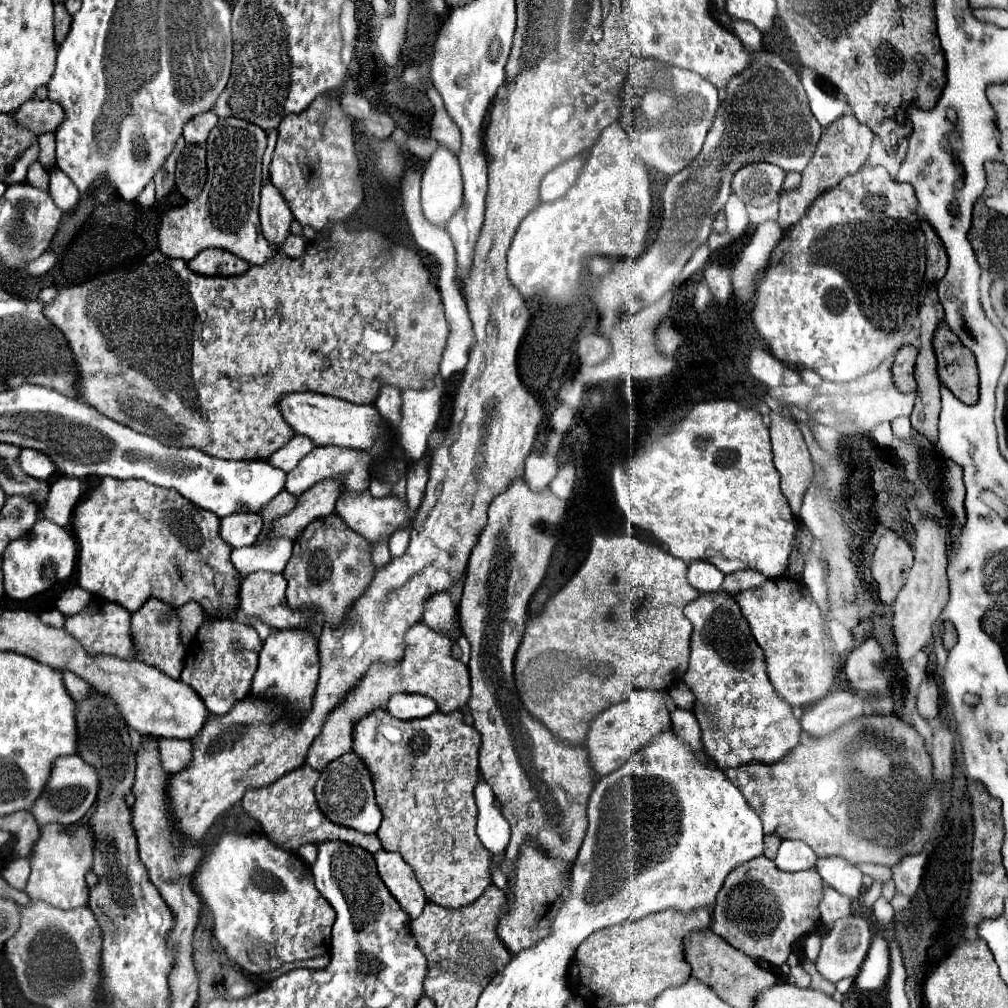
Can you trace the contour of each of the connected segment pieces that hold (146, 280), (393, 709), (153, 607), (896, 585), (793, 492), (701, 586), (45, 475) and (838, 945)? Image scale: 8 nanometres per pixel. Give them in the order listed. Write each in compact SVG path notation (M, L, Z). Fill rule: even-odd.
M345 222L329 228L329 232L331 232L331 234L329 234L327 238L309 242L307 252L305 252L303 256L299 256L299 258L289 258L289 256L277 254L275 258L269 258L269 260L267 260L265 264L261 264L261 266L251 266L251 268L249 268L245 274L241 274L241 276L227 276L227 278L225 278L225 276L201 276L201 274L191 272L189 266L187 266L187 262L183 262L183 260L171 260L171 258L163 256L159 250L155 250L153 254L149 254L149 256L147 256L145 260L141 260L139 264L129 264L129 266L126 266L126 269L120 268L107 272L107 274L100 274L93 278L93 282L87 282L85 286L69 286L69 288L65 288L65 290L59 290L57 298L53 300L53 304L45 306L45 316L65 334L71 350L73 350L73 354L75 354L75 362L77 362L77 366L79 366L79 376L81 376L81 394L83 394L85 402L91 404L91 406L95 406L97 410L101 410L101 414L105 414L107 418L111 418L111 420L115 420L115 422L119 422L119 424L125 424L125 426L133 428L135 432L153 436L153 438L157 438L159 442L169 444L169 446L193 446L193 448L199 448L199 450L205 452L205 454L211 454L211 456L223 458L223 460L267 460L275 450L279 450L283 444L287 444L287 442L293 438L293 430L287 426L287 422L281 418L281 412L277 410L277 398L279 398L281 394L287 394L287 392L307 392L307 390L309 390L309 392L321 392L321 394L327 394L327 396L337 396L337 398L343 398L343 400L349 400L349 402L355 402L355 404L373 404L373 398L377 398L377 390L379 390L381 382L389 382L389 384L397 386L399 390L407 390L407 388L417 388L417 390L419 390L419 388L423 388L423 376L435 376L435 374L439 372L439 360L441 360L441 354L443 354L443 348L445 348L445 342L447 342L447 334L449 334L447 322L445 322L445 314L443 314L443 306L441 306L441 296L439 296L437 288L431 284L431 280L429 280L427 268L421 264L419 256L417 256L413 250L409 250L409 248L405 248L405 246L401 246L401 244L395 244L395 242L391 242L391 240L385 238L385 236L377 238L375 232L369 232L369 230L353 230L353 228L349 228ZM377 310L379 310L379 320L381 320L381 322L393 320L393 324L395 324L395 344L393 344L393 348L391 348L389 352L381 352L381 354L361 352L359 348L361 348L361 340L363 340L363 322L365 322L367 318L377 318Z
M393 694L387 702L387 710L399 720L413 720L425 718L437 710L437 702L429 696L421 694Z
M151 598L151 602L145 602L137 612L131 614L131 640L133 640L133 652L135 658L159 668L169 678L179 678L183 670L183 658L185 648L179 640L179 620L175 616L175 606L169 606L165 602L159 602L157 598Z
M887 530L879 538L871 562L871 572L879 586L879 600L883 604L895 602L901 586L909 576L911 566L913 566L911 546L901 536Z
M783 406L785 416L771 412L771 446L773 446L773 464L781 476L781 492L787 498L793 516L799 520L799 510L801 510L801 502L803 502L803 494L811 484L813 478L813 464L807 452L807 444L799 432L799 428L795 426L795 422L791 420L791 414L787 410L787 406Z
M691 562L689 564L689 572L687 572L687 580L693 588L697 588L703 594L709 592L719 592L721 584L723 584L725 574L721 574L721 570L717 570L713 564L709 562Z
M33 448L21 450L19 464L29 476L39 478L39 480L49 480L57 472L57 466L53 464L53 460L45 452L39 452L39 450L33 450Z
M849 916L849 918L841 918L841 922L835 922L833 928L823 936L823 946L821 952L815 960L815 966L819 970L819 974L823 978L827 978L829 982L839 982L843 978L855 978L859 972L859 966L863 964L869 944L871 944L871 926L863 916Z

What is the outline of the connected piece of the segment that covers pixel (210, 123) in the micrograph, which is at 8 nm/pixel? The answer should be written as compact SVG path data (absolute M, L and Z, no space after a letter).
M205 112L205 114L199 114L197 118L193 118L189 124L185 124L185 130L183 130L183 138L187 140L187 144L195 146L195 144L205 144L209 132L213 130L213 126L217 124L217 114L213 112Z

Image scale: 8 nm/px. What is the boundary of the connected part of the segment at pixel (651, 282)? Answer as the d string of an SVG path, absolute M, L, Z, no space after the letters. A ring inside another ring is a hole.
M733 20L731 26L747 50L761 50L761 54L751 68L729 82L713 130L707 134L699 156L685 170L669 178L663 190L665 228L657 234L655 242L635 260L617 260L607 276L595 284L593 300L599 310L615 308L637 314L655 304L673 286L685 262L711 234L713 218L725 206L731 194L731 178L741 166L765 160L781 166L785 172L801 172L815 152L821 126L809 110L797 72L777 54L763 52L761 32L753 24ZM667 230L669 240L665 236Z

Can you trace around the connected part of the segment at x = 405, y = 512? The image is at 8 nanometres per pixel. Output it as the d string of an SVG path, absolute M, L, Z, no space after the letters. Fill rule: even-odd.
M369 490L365 492L345 492L337 504L335 504L335 512L345 520L345 524L349 524L349 528L357 530L363 538L367 538L371 544L377 544L385 538L389 538L393 532L407 528L411 524L411 520L415 518L415 514L409 514L409 504L407 500L401 500L397 496L385 496L385 498L375 498L371 496Z

